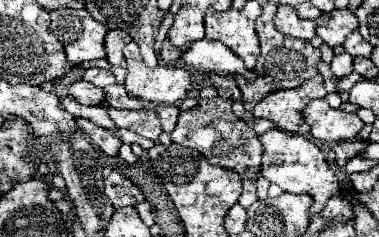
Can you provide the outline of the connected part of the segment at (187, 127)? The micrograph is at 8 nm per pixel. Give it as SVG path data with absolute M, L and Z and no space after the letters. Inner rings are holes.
M206 86L198 96L198 106L182 112L178 118L176 128L170 134L172 142L198 150L210 164L224 166L240 174L244 192L240 196L240 206L250 206L256 202L256 178L260 174L260 160L262 160L262 144L256 132L232 112L232 100L224 100L212 86Z

